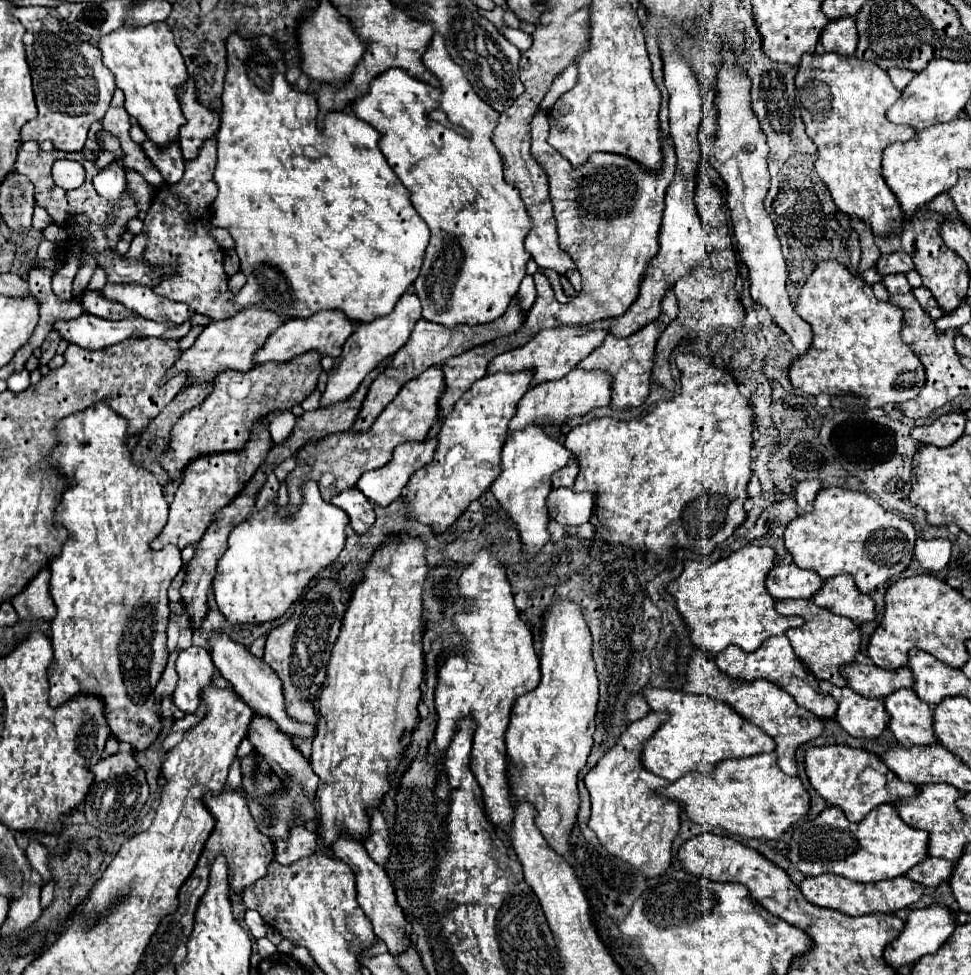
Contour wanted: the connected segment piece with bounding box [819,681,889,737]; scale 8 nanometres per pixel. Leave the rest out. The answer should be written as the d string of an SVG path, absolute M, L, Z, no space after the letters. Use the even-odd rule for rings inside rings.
M821 681L819 689L839 703L835 719L849 735L879 737L887 727L889 715L885 715L881 699L865 699L849 687L835 687L829 681Z

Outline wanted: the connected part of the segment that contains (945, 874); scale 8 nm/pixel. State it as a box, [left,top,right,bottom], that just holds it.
[905,857,953,887]

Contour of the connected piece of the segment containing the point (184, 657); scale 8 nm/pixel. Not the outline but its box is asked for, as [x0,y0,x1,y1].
[171,645,213,713]

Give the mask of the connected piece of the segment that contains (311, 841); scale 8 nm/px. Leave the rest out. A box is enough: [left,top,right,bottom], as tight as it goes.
[275,825,317,865]

